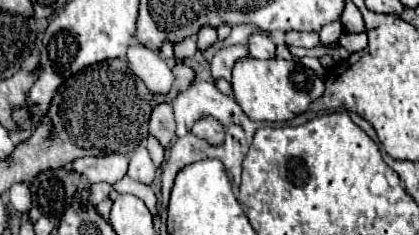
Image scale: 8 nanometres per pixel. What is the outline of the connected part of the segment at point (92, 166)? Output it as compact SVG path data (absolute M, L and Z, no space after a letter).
M108 153L102 157L82 157L82 159L66 165L66 169L74 169L74 171L82 173L92 183L100 183L100 181L116 183L128 171L128 155L126 153Z

